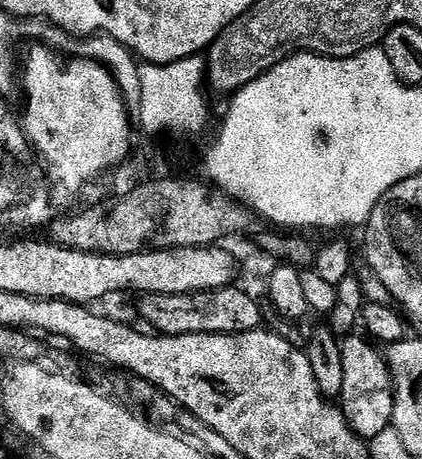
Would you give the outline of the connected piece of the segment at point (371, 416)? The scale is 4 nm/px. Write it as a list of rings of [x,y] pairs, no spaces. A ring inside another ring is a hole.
[[[353,333],[347,336],[341,342],[340,348],[342,349],[343,384],[338,406],[344,412],[350,429],[354,429],[357,437],[371,441],[374,437],[378,437],[378,433],[392,426],[394,413],[392,371],[381,348],[363,334]]]

